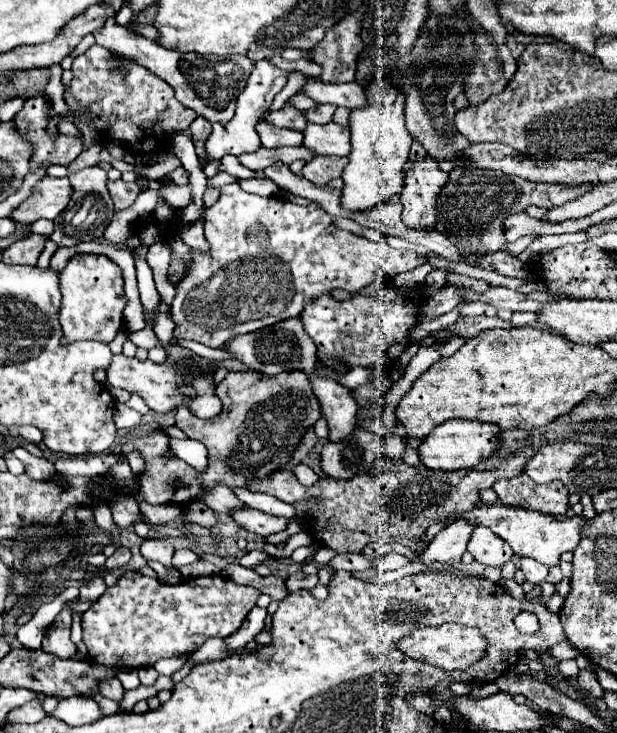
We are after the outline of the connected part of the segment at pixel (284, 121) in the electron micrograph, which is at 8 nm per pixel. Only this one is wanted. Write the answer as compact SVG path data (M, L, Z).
M285 105L281 111L271 113L267 119L269 119L269 123L277 123L279 127L295 127L297 131L303 131L305 125L307 125L307 121L301 115L301 111L297 111L291 105Z

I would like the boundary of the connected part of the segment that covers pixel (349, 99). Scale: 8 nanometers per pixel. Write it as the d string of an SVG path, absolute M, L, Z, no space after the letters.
M309 77L301 93L311 97L315 103L333 103L333 105L343 105L347 109L357 109L365 107L365 89L353 81L353 83L325 83L317 77Z

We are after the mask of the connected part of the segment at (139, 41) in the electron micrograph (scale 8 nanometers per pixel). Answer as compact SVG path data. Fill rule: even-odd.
M115 17L105 19L103 27L97 29L93 35L95 35L97 45L107 47L109 51L123 55L125 59L137 61L139 65L147 67L151 73L155 73L157 77L167 81L173 87L175 99L181 105L193 109L199 117L205 117L207 121L217 121L221 125L227 125L227 121L233 119L237 95L245 89L245 87L241 87L241 69L244 76L248 77L254 67L254 64L243 55L231 55L229 57L207 55L207 57L201 57L201 55L169 51L169 49L157 45L155 41L149 41L143 35L137 35L131 29L119 25L115 21Z

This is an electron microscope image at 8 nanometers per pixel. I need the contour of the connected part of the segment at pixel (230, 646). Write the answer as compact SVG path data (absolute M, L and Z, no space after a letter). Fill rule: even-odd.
M253 607L253 611L249 611L249 615L247 615L245 621L241 623L241 627L239 627L233 635L229 635L229 637L225 639L227 653L235 653L235 651L243 649L247 643L255 641L255 637L263 631L265 617L267 617L267 611L265 611L265 609Z

